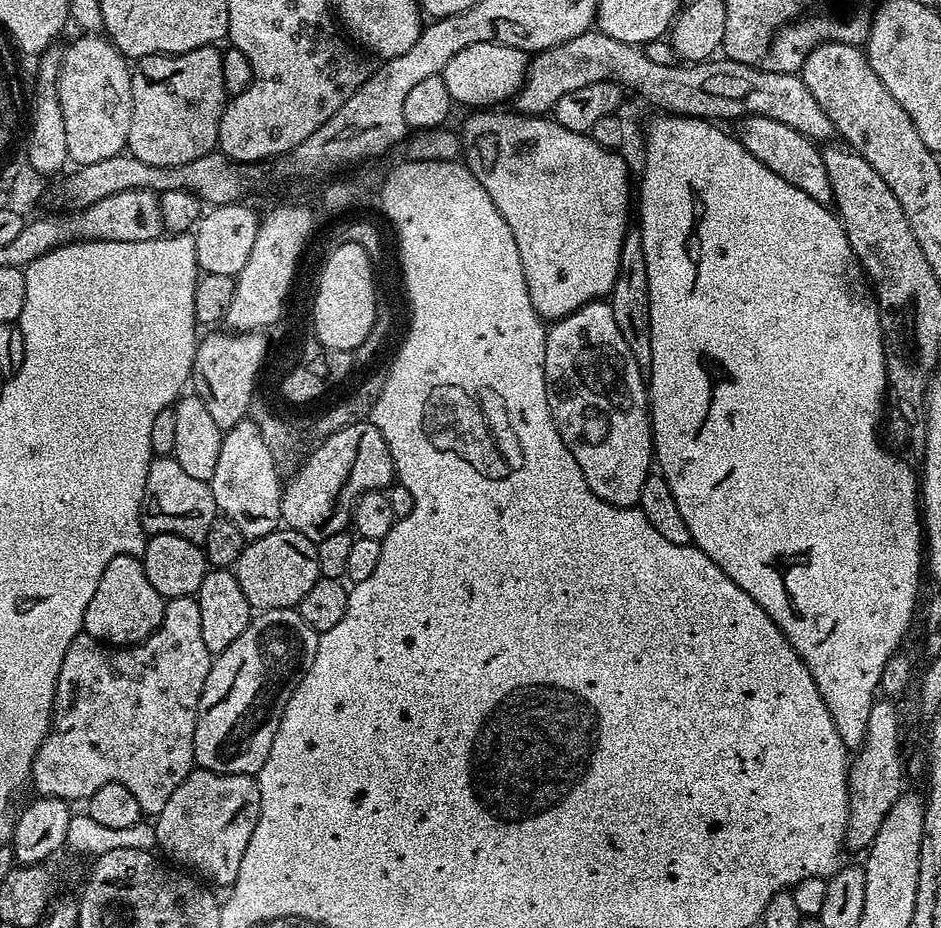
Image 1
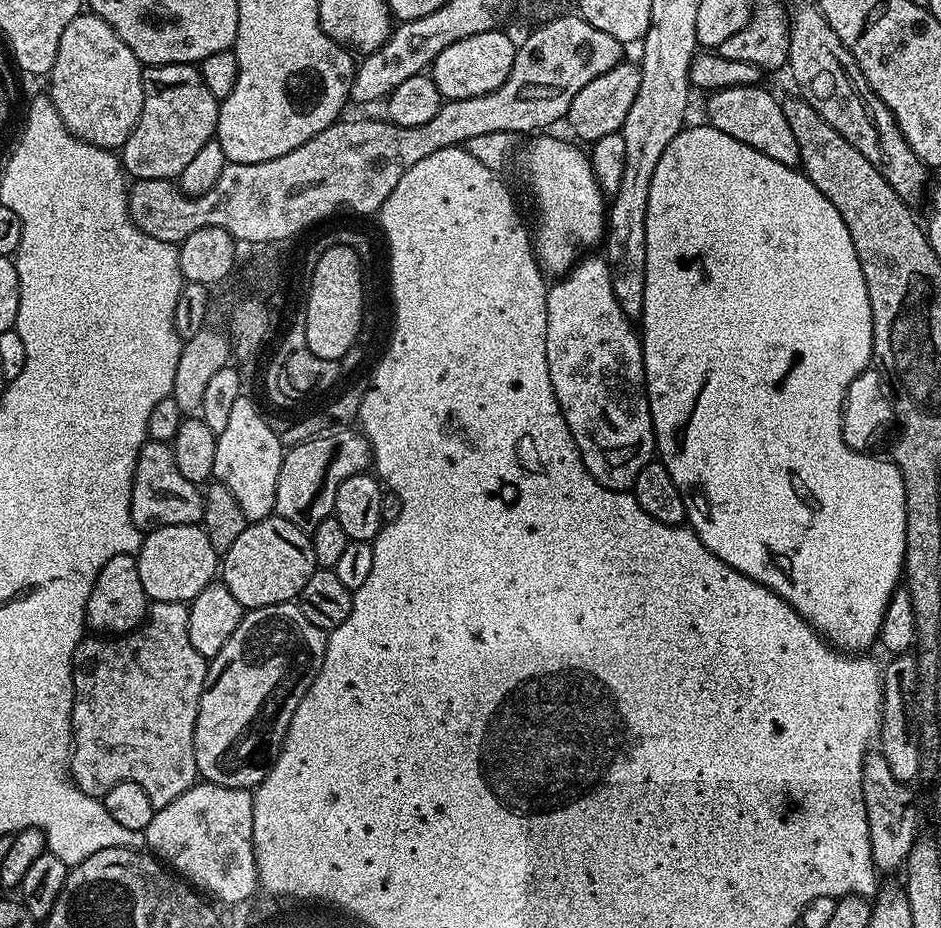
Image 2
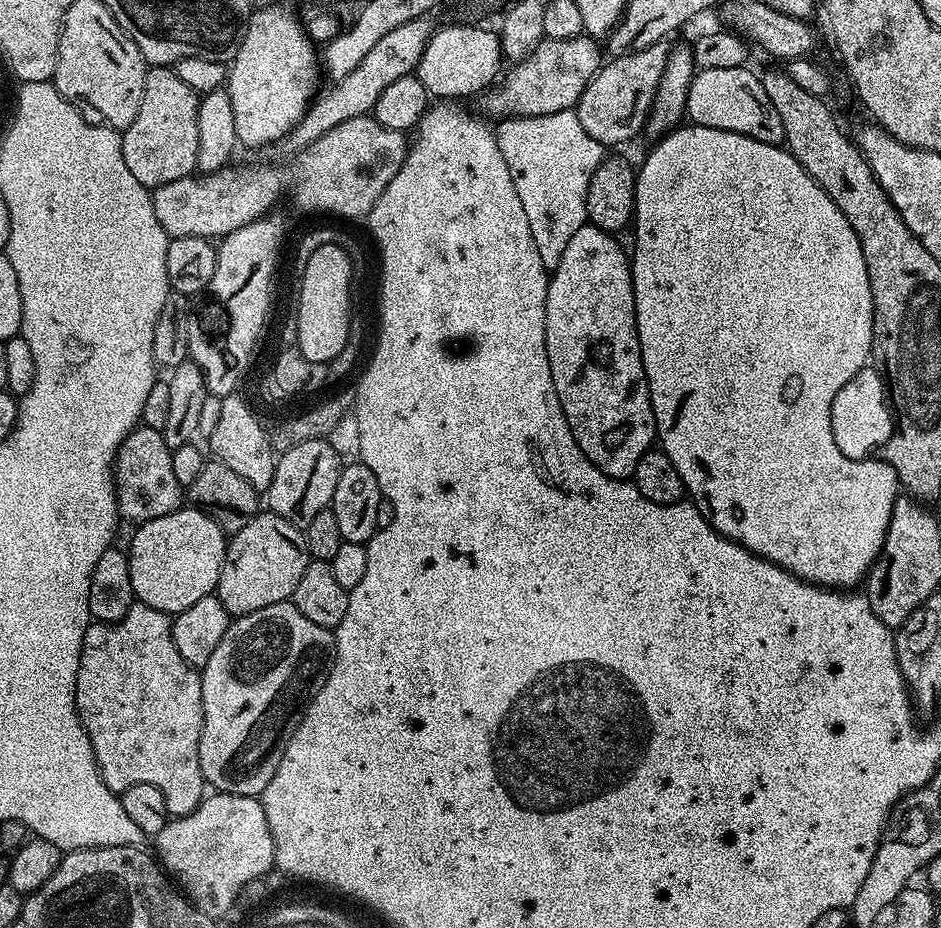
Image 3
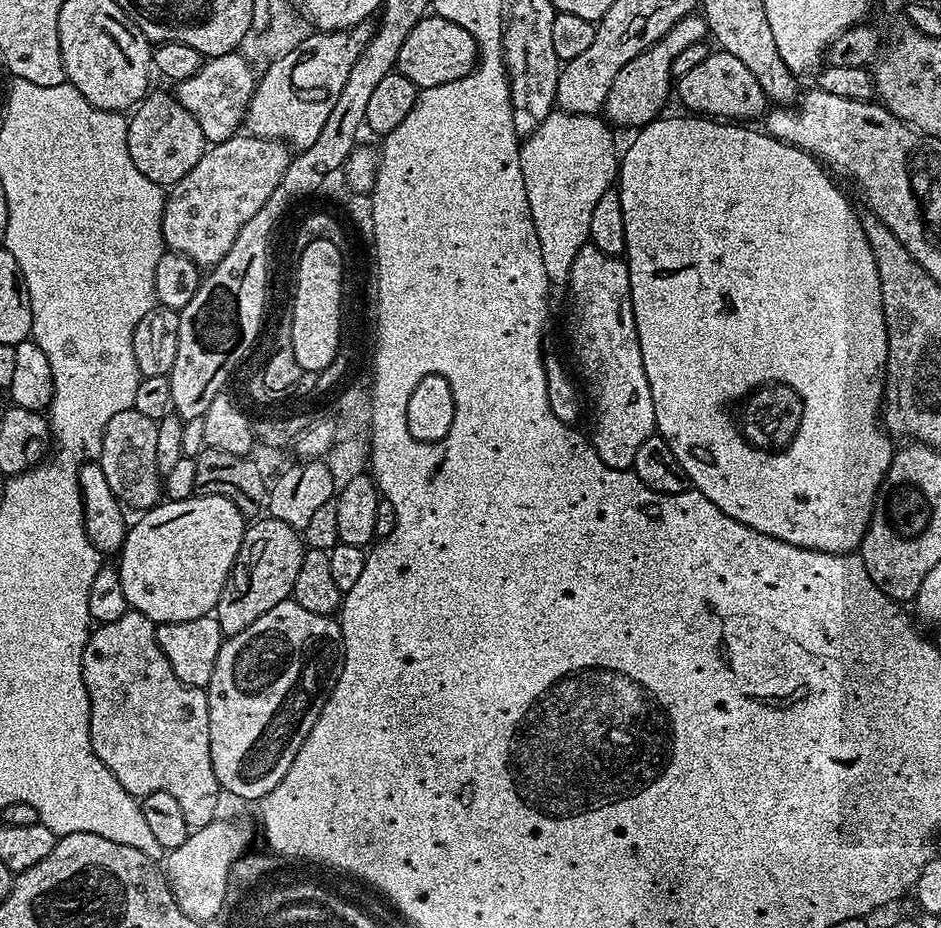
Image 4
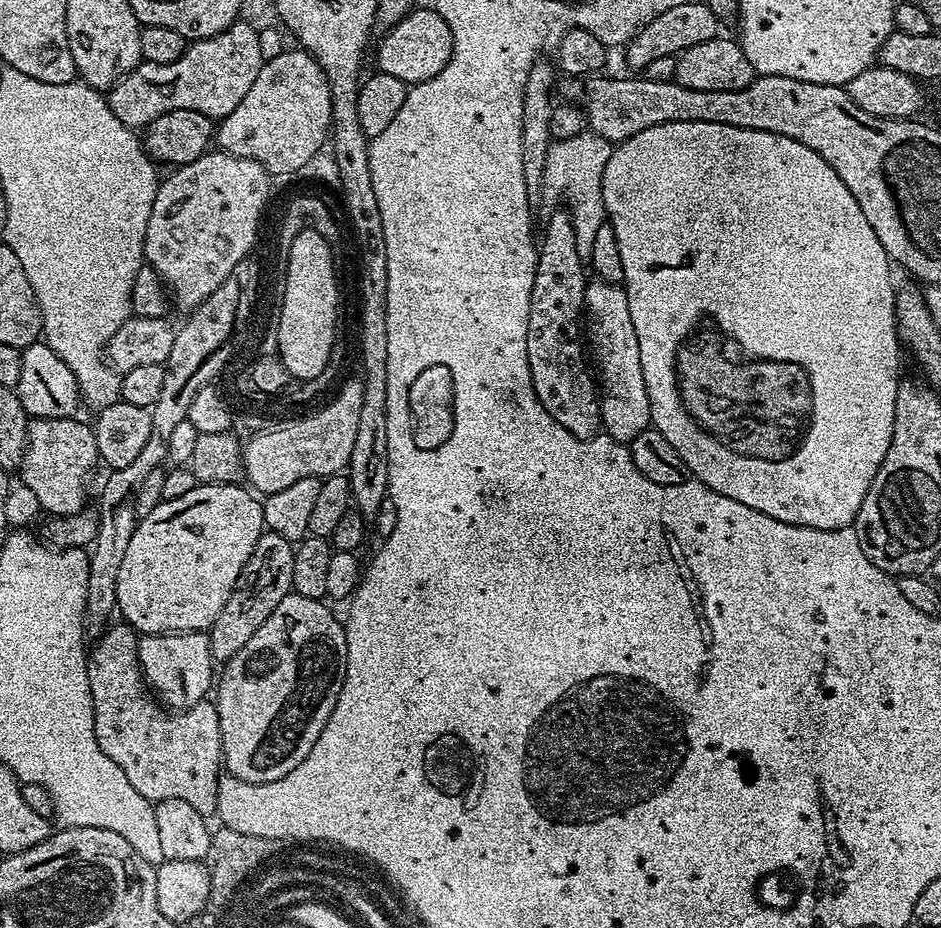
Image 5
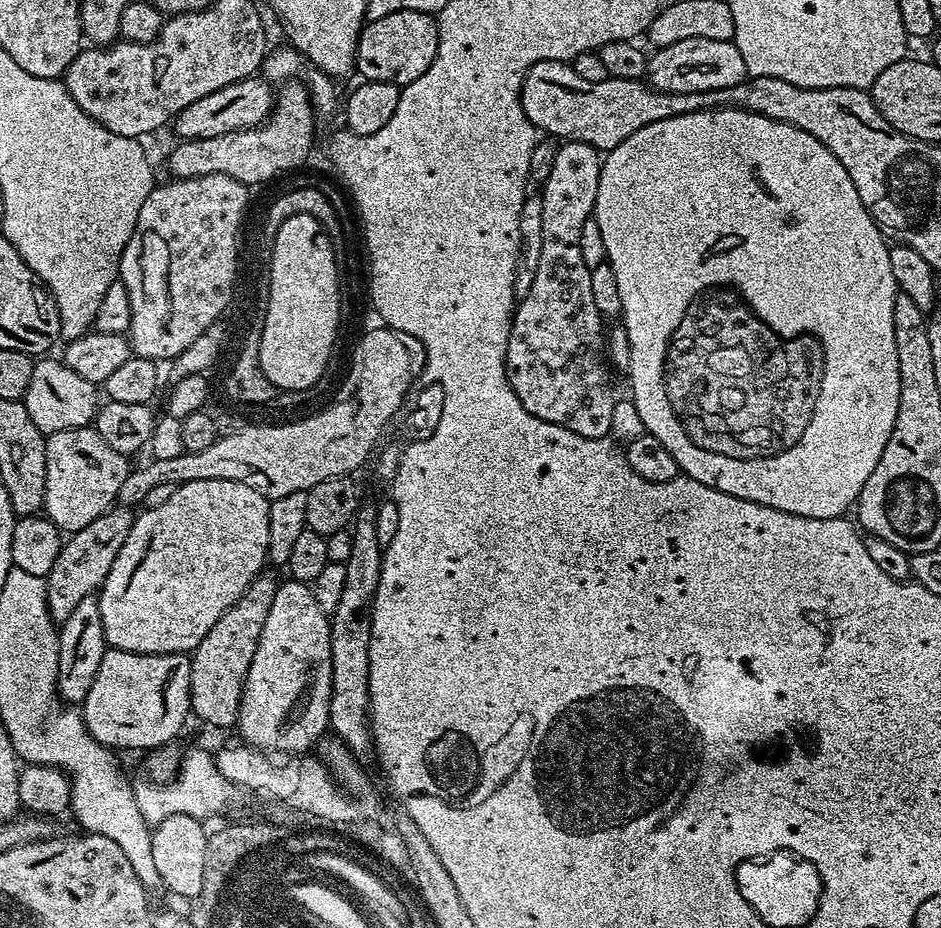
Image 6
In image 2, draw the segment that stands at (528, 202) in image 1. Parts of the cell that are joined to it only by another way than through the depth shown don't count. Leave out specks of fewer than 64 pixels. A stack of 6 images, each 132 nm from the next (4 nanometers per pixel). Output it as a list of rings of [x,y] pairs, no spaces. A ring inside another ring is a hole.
[[[540,134],[524,148],[520,156],[520,168],[528,183],[528,192],[536,203],[540,217],[534,224],[534,251],[540,270],[548,278],[566,275],[582,251],[592,250],[606,236],[606,197],[594,178],[594,170],[588,161],[588,152],[575,143],[567,144],[552,134]]]

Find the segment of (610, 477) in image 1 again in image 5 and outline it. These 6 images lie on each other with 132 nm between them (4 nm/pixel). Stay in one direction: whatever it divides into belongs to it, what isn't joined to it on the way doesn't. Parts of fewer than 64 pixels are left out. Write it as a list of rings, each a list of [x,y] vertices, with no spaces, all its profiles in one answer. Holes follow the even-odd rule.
[[[589,279],[584,286],[584,315],[586,321],[586,344],[590,356],[600,363],[598,384],[602,389],[600,402],[600,423],[603,431],[614,440],[631,442],[650,426],[650,398],[646,394],[646,382],[642,378],[642,362],[638,358],[638,334],[634,334],[634,322],[630,322],[630,302],[623,287],[605,280]]]

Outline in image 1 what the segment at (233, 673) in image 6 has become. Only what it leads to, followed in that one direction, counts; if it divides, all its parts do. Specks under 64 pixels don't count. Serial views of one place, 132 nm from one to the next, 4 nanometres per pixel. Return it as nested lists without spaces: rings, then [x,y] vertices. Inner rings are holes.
[[[281,526],[257,540],[247,541],[242,554],[236,559],[234,571],[238,586],[242,586],[242,594],[246,594],[246,602],[250,602],[252,609],[299,606],[314,582],[322,579],[316,545],[317,541],[287,526]]]

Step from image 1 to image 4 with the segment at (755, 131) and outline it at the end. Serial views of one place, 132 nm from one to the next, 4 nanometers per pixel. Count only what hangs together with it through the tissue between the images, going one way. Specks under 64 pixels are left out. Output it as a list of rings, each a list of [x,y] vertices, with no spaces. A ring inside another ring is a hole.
[[[712,50],[706,59],[698,66],[691,68],[686,74],[682,74],[674,84],[675,95],[680,95],[680,100],[685,104],[687,111],[692,114],[699,114],[704,118],[723,118],[728,122],[756,122],[769,111],[770,101],[768,96],[758,86],[758,78],[734,58],[734,54]]]

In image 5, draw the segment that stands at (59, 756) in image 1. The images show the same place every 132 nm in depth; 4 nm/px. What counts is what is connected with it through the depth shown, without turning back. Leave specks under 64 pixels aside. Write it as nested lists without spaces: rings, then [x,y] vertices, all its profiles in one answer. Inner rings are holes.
[[[123,622],[114,624],[97,639],[101,640],[93,648],[91,645],[86,656],[94,702],[94,734],[102,754],[118,762],[130,786],[142,798],[153,802],[178,798],[190,802],[205,818],[211,817],[216,810],[222,775],[215,703],[205,698],[183,710],[165,708],[144,682],[136,649],[137,633]]]

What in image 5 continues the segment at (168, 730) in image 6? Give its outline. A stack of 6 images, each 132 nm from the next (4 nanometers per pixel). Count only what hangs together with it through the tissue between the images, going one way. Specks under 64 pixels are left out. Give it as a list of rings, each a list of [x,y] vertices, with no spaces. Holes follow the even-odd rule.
[[[207,631],[144,634],[137,639],[136,649],[140,659],[140,669],[144,671],[144,682],[165,708],[169,710],[183,710],[194,706],[199,700],[205,699],[209,695],[210,689],[214,684],[214,672],[212,676],[214,661]]]

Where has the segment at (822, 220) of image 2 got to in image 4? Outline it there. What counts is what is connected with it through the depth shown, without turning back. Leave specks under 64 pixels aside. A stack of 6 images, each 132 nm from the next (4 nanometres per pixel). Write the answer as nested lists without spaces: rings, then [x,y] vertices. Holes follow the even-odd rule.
[[[696,114],[683,115],[665,115],[663,118],[657,118],[649,124],[645,124],[633,135],[636,137],[629,142],[625,152],[623,149],[622,155],[619,157],[618,191],[622,202],[622,222],[626,222],[626,263],[630,274],[632,309],[638,330],[638,342],[642,350],[642,366],[646,370],[646,378],[650,382],[650,398],[654,398],[656,432],[668,443],[670,450],[674,450],[674,458],[678,458],[678,462],[682,462],[682,470],[686,470],[689,485],[706,498],[710,498],[710,502],[714,502],[714,506],[718,506],[718,510],[722,510],[722,514],[742,522],[742,526],[750,526],[750,530],[758,530],[758,534],[770,534],[770,538],[790,542],[790,546],[817,548],[820,552],[855,553],[868,529],[868,523],[872,517],[872,507],[876,501],[876,490],[890,466],[894,451],[894,444],[891,444],[893,441],[878,415],[884,403],[888,335],[882,310],[878,266],[874,262],[874,254],[870,250],[870,242],[864,233],[861,217],[859,215],[856,217],[856,212],[852,209],[851,202],[844,197],[843,190],[828,177],[829,169],[811,152],[806,152],[803,148],[797,148],[795,144],[788,144],[784,140],[775,140],[773,136],[763,130],[755,132],[752,129],[755,127],[745,126],[740,122],[721,122],[716,118],[701,118]],[[648,272],[712,272],[712,276],[648,276]]]

